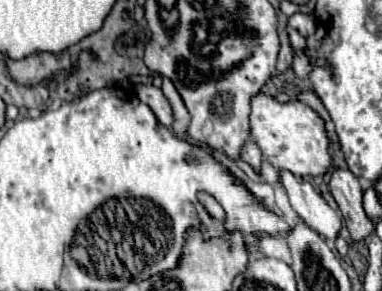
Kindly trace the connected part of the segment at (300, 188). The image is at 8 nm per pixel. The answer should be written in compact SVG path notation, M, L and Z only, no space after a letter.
M277 171L281 177L281 185L289 195L291 207L297 211L297 215L323 239L333 241L341 229L341 215L327 205L327 201L313 189L309 181L293 175L291 171Z

